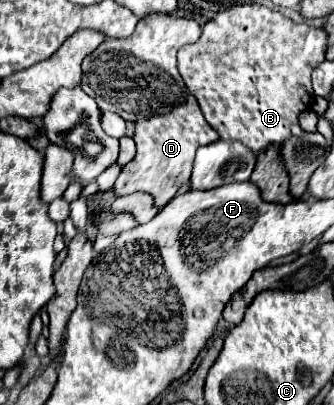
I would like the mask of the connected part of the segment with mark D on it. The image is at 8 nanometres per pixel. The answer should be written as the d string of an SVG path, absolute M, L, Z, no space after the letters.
M193 96L187 98L187 102L179 108L175 108L169 114L153 116L149 120L137 120L137 130L133 136L137 144L135 158L123 166L123 172L119 174L113 192L117 196L133 194L133 192L149 192L155 200L155 208L161 210L169 198L177 194L177 190L189 182L191 166L195 152L201 144L217 142L217 132L207 124L197 100Z

